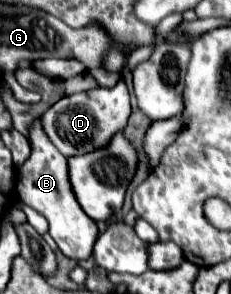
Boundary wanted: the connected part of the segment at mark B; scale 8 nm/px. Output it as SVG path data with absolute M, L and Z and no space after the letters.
M35 119L33 127L29 127L29 143L31 143L31 155L17 173L17 193L25 205L33 207L49 221L49 235L53 237L53 241L57 243L59 251L65 257L77 261L87 259L93 253L99 229L95 221L83 213L71 191L67 159L53 147L53 143L49 143L49 137L41 127L41 119Z

